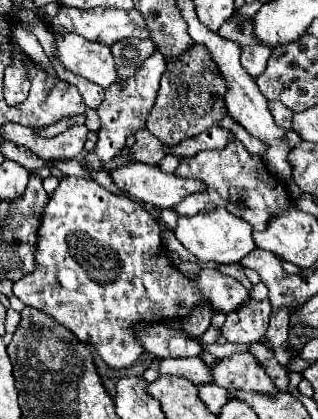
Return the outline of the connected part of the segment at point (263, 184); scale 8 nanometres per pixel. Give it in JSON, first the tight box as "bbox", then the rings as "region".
{"bbox":[175,142,291,232],"region":[[[241,142],[227,144],[223,150],[213,152],[201,152],[191,158],[185,158],[175,174],[181,176],[195,176],[205,182],[207,190],[187,196],[175,210],[179,216],[193,216],[201,210],[215,210],[215,208],[227,208],[231,214],[245,218],[255,230],[263,232],[269,224],[267,220],[285,212],[291,206],[289,192],[281,180],[271,176],[265,170],[265,164],[259,156],[249,156],[245,146]]]}

